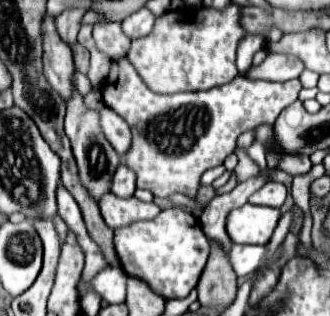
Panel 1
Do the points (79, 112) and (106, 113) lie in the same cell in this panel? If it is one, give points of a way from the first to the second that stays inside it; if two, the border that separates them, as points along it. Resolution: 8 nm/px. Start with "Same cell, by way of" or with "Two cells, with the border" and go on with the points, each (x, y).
Two cells, with the border (98, 109), (103, 133), (111, 142), (113, 149), (122, 158)

